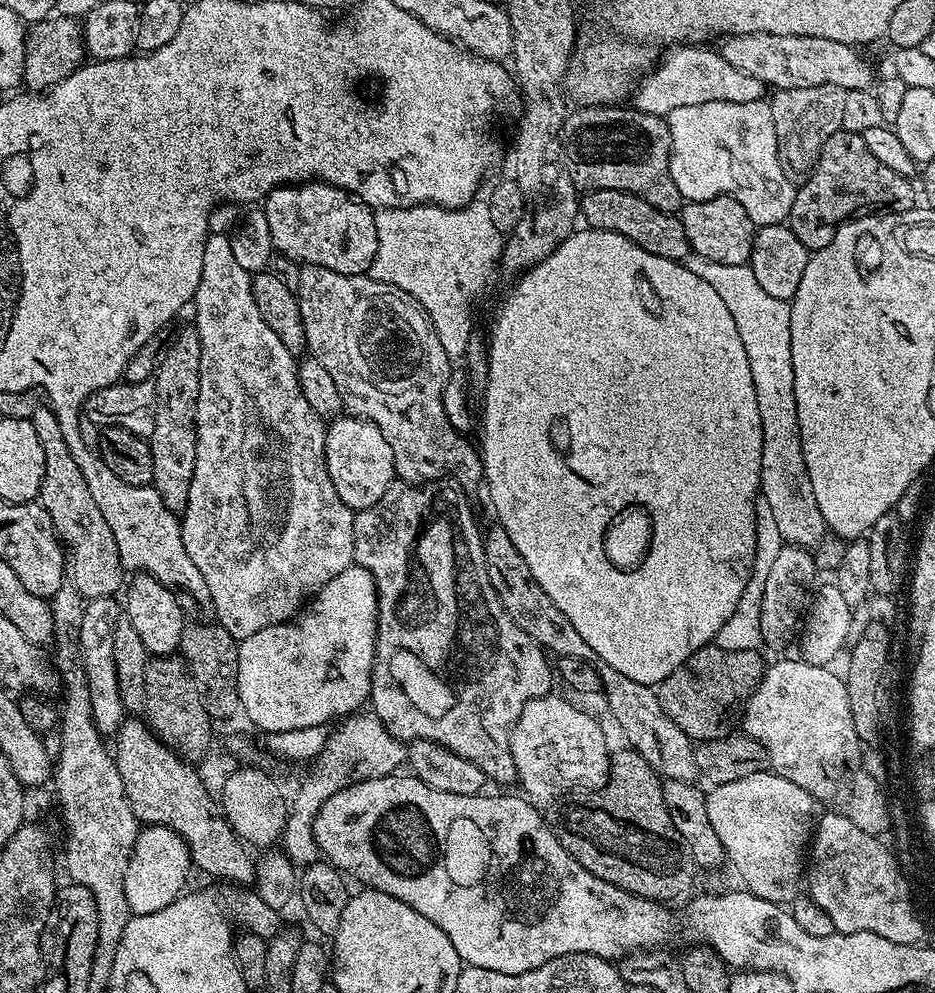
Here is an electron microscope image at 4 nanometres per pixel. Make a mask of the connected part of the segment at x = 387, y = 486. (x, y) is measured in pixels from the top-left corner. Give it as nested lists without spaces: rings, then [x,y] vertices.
[[[351,414],[341,415],[327,425],[324,458],[342,502],[353,510],[371,510],[381,503],[397,479],[394,460],[382,434],[370,421]]]

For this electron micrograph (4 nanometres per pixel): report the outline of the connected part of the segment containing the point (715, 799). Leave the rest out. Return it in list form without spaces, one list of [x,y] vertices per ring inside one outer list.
[[[771,770],[748,774],[745,778],[735,779],[734,782],[717,784],[710,791],[705,797],[710,824],[723,844],[729,863],[732,862],[739,876],[746,882],[747,891],[781,906],[792,903],[802,886],[802,856],[804,854],[805,857],[814,832],[812,812],[816,804],[812,796],[794,782]]]

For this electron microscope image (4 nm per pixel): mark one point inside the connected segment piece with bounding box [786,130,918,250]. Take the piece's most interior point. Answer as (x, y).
(847, 178)

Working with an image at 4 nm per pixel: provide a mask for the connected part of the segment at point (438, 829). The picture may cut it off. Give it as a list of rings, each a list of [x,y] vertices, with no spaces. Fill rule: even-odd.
[[[389,774],[386,776],[373,776],[361,779],[361,784],[355,782],[339,788],[330,799],[322,806],[322,810],[312,821],[312,833],[316,835],[316,846],[321,853],[324,852],[327,859],[335,868],[347,874],[353,881],[361,880],[364,888],[373,888],[379,892],[390,894],[398,898],[398,902],[406,902],[418,914],[430,918],[450,942],[454,942],[454,950],[458,950],[461,961],[473,968],[485,968],[486,970],[498,970],[498,974],[526,974],[526,970],[534,970],[554,958],[562,958],[566,954],[594,954],[604,960],[613,962],[623,961],[625,958],[641,951],[656,950],[667,940],[676,936],[676,920],[672,917],[671,907],[655,900],[647,900],[636,896],[632,892],[622,890],[586,870],[569,852],[562,846],[562,842],[556,837],[555,831],[546,821],[540,817],[540,812],[535,808],[535,803],[529,802],[523,795],[520,796],[463,796],[462,794],[446,794],[442,790],[434,790],[426,786],[416,776],[411,774]]]

